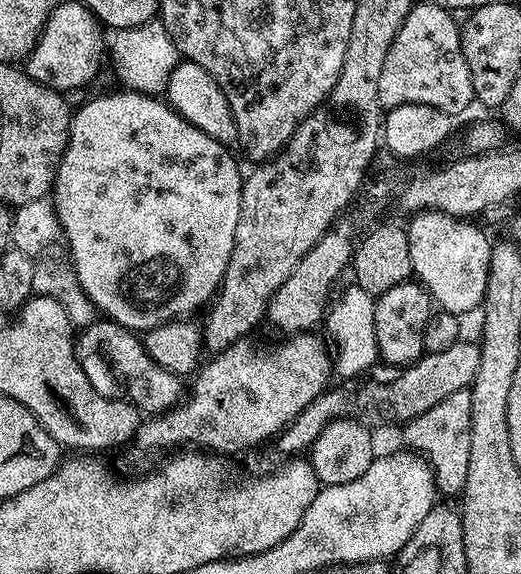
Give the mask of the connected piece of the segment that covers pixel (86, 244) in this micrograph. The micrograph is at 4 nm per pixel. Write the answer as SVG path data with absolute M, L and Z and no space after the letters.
M121 89L112 95L99 95L96 99L89 100L80 111L76 110L72 114L69 141L55 178L53 202L62 238L65 245L67 241L67 247L71 250L69 263L74 268L81 289L90 297L96 312L102 313L129 331L146 333L167 323L186 320L194 311L202 312L214 300L219 288L223 286L225 271L235 248L237 225L239 218L243 216L245 175L244 172L239 172L234 157L227 151L230 150L224 144L209 137L209 133L197 129L197 125L182 119L173 107L154 94Z

